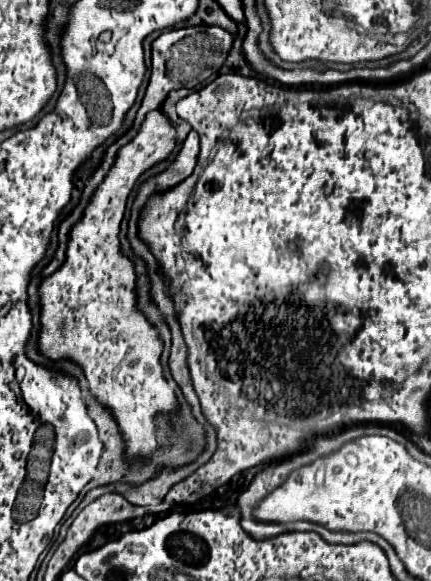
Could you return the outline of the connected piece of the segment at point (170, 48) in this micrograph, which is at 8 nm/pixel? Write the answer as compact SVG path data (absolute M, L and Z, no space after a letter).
M191 26L191 28L179 28L179 30L171 30L171 32L161 34L161 36L153 42L153 58L151 58L153 70L151 70L151 78L149 78L149 86L147 86L145 98L143 98L141 108L139 108L139 112L137 112L137 118L135 118L135 122L133 122L133 128L131 128L127 134L119 136L119 138L115 140L115 144L109 146L105 158L103 158L101 164L93 170L91 178L85 182L85 184L89 186L89 194L83 196L81 202L77 204L77 214L71 214L69 218L65 218L65 220L61 222L61 228L59 228L59 248L57 248L55 256L49 260L49 264L43 268L43 272L41 272L43 276L51 276L53 272L57 272L57 270L65 264L65 260L67 260L69 236L71 236L73 226L83 218L85 208L89 206L89 202L91 202L91 198L95 196L97 188L103 184L103 180L107 178L107 174L109 174L111 168L115 166L119 148L123 148L125 144L129 144L129 142L137 136L137 132L139 132L139 128L141 128L145 116L147 116L151 110L159 110L159 108L163 106L165 98L169 96L169 92L179 90L179 88L185 88L185 86L189 86L189 84L191 84L191 86L193 86L193 84L201 84L201 82L205 82L209 76L217 74L219 68L225 64L231 46L233 46L233 36L231 36L225 28L221 28L221 26Z

